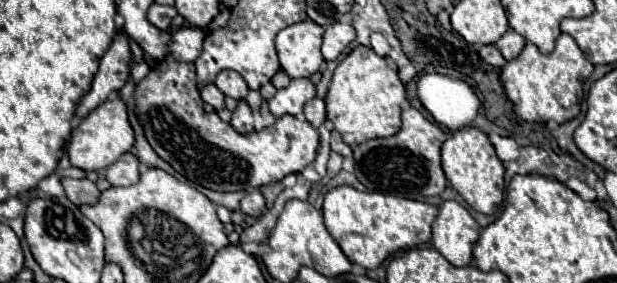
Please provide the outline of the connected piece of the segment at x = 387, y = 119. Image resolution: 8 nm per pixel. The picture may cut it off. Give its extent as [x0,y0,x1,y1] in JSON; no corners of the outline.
[325,45,405,147]

